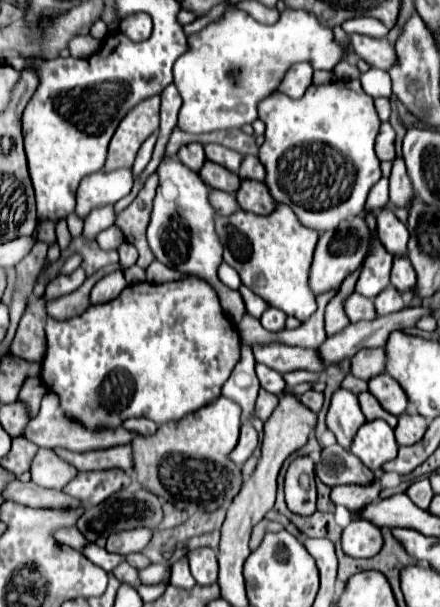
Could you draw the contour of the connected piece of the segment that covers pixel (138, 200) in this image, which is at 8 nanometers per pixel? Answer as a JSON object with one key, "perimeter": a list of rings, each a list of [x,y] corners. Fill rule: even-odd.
{"perimeter":[[[153,173],[147,179],[147,183],[143,185],[143,189],[139,191],[139,195],[135,197],[135,201],[127,209],[123,209],[117,215],[117,221],[115,221],[115,225],[121,229],[125,239],[131,245],[137,247],[137,251],[139,251],[139,267],[143,267],[143,269],[147,269],[149,263],[155,259],[151,249],[147,247],[145,229],[147,229],[147,223],[149,223],[157,183],[159,183],[159,177],[157,177],[157,173]]]}

